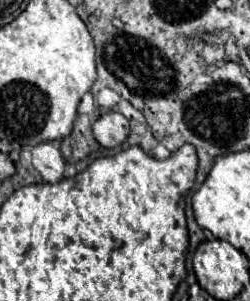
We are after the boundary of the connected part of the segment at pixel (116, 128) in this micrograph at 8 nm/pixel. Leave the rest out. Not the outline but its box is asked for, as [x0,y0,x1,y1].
[93,112,129,148]

